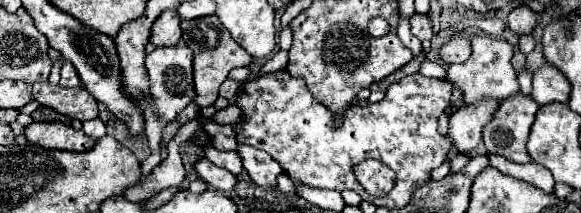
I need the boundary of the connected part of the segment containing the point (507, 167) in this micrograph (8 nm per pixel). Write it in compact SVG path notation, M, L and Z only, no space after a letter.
M490 155L490 165L496 167L498 171L502 171L504 175L510 175L514 179L522 179L546 193L554 193L554 179L550 175L550 171L546 171L546 167L530 161L530 163L514 163L514 161L508 161L504 157L498 157L498 155Z

